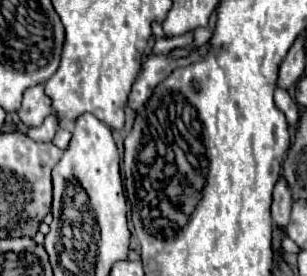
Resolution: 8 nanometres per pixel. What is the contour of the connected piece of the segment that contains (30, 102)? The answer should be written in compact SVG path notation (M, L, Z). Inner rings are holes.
M43 84L29 88L23 94L23 104L19 108L19 120L31 128L31 126L41 126L43 120L51 114L51 102L43 94Z

